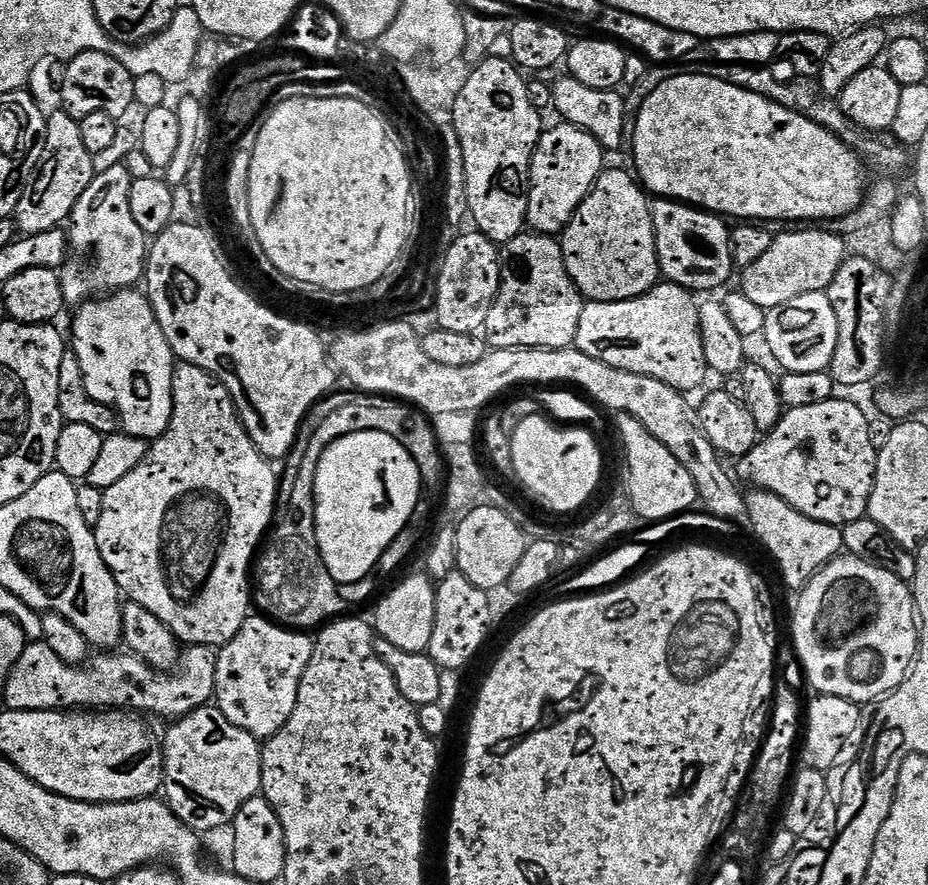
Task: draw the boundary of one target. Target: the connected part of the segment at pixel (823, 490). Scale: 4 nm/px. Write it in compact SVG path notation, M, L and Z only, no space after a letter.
M833 398L824 402L815 402L813 405L802 406L801 408L791 408L783 413L779 423L776 427L767 433L768 436L763 437L762 442L757 442L746 455L739 457L738 464L740 464L741 481L749 480L752 486L756 488L764 488L768 492L778 494L780 498L785 500L787 504L792 506L796 511L800 511L804 515L808 515L811 519L818 521L818 523L835 524L843 526L850 522L858 522L865 519L868 514L868 503L870 502L870 494L872 487L876 481L876 457L878 455L877 441L872 441L872 428L868 425L868 416L856 404L851 404L848 400L840 400L840 398Z

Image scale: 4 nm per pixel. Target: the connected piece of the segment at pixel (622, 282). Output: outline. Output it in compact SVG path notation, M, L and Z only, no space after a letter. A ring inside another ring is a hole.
M611 168L601 172L596 179L592 192L580 203L579 210L573 214L572 221L564 229L560 240L560 249L564 251L570 278L581 293L592 300L629 300L631 296L640 296L655 288L661 275L660 262L656 257L656 231L652 225L649 197L631 171L619 172L618 169Z

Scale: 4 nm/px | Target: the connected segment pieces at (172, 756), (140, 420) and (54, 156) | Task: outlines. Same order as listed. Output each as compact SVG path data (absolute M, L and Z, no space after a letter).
M215 706L195 708L189 716L181 716L167 727L168 733L162 736L164 750L162 792L167 803L174 809L177 818L197 834L212 832L215 828L227 829L235 820L238 810L242 810L242 806L261 791L261 741L253 738L246 730L231 724L226 714L222 714Z
M140 290L113 292L83 305L75 316L72 332L76 337L71 337L70 348L78 354L86 394L115 408L128 435L157 440L172 417L174 357L147 295Z
M57 110L48 116L46 126L46 142L44 143L44 159L38 169L38 175L25 187L24 197L18 202L14 213L14 223L23 235L34 236L57 231L60 223L71 217L74 206L82 194L86 194L86 186L96 177L93 156L82 142L80 122L63 110Z

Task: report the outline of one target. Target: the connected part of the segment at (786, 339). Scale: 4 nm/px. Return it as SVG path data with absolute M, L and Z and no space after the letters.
M811 292L810 294L802 294L800 297L797 298L797 300L792 301L791 304L779 309L775 313L776 321L769 323L766 328L766 337L768 336L768 348L770 351L773 352L774 355L776 355L776 360L778 363L781 364L783 371L785 373L796 373L798 375L802 374L810 374L811 372L822 372L828 369L831 369L832 366L832 359L834 358L836 354L837 348L840 347L840 321L842 319L841 313L838 311L836 313L836 308L834 305L832 305L832 300L830 297L828 297L828 294L825 294L824 292Z

